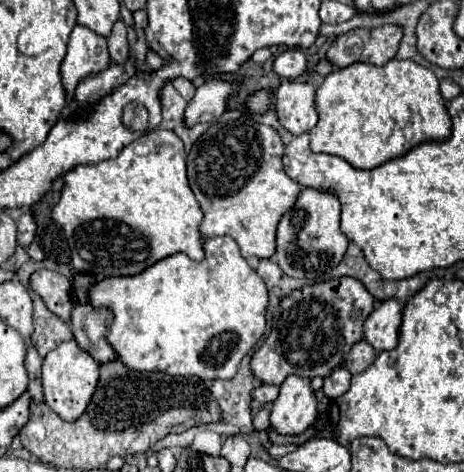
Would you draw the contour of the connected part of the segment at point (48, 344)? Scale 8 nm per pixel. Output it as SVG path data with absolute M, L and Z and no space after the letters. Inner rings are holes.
M31 293L31 299L33 299L33 323L35 323L31 345L37 347L41 357L45 357L63 341L73 339L73 333L67 323L63 323L55 313L51 313L45 307L43 299L37 293Z

